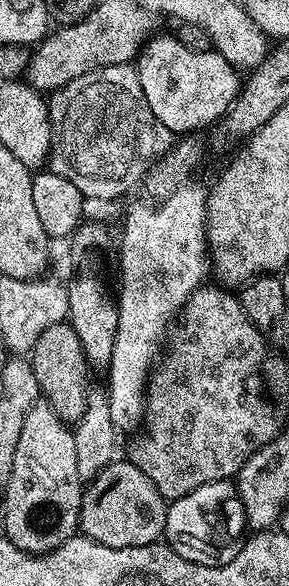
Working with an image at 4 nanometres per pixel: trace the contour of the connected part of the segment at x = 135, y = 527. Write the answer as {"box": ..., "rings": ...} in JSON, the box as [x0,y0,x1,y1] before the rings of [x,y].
{"box":[78,458,168,548],"rings":[[[115,458],[85,485],[78,527],[81,535],[113,548],[159,543],[166,530],[168,502],[152,486],[152,478],[129,459]]]}

